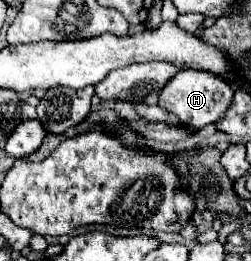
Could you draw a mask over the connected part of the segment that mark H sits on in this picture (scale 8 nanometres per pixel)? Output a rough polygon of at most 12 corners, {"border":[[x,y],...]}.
{"border":[[180,70],[158,106],[198,130],[230,106],[234,88],[210,72]]}

